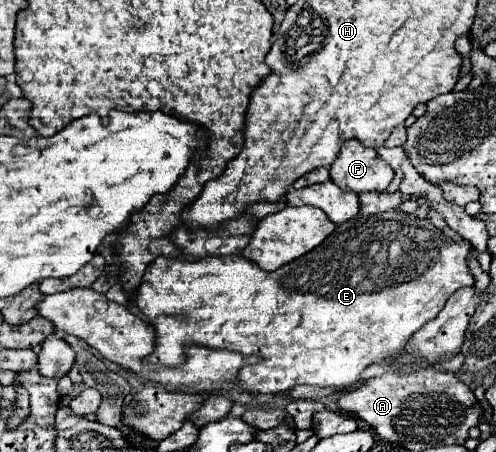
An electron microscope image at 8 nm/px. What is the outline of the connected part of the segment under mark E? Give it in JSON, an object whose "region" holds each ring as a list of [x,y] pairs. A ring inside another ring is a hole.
{"region":[[[389,210],[383,214],[375,214],[375,216],[361,216],[361,218],[351,218],[347,222],[343,222],[323,244],[319,244],[317,248],[313,248],[311,252],[303,254],[301,258],[273,270],[273,272],[265,272],[259,266],[255,266],[255,262],[243,258],[243,256],[205,256],[201,260],[189,262],[189,260],[177,260],[177,258],[165,258],[159,256],[155,262],[151,262],[143,274],[143,280],[137,288],[137,292],[133,294],[131,302],[137,304],[139,314],[151,322],[151,326],[155,328],[155,350],[147,356],[147,364],[157,364],[157,366],[167,366],[167,368],[175,368],[179,364],[185,362],[185,348],[191,344],[197,346],[207,346],[207,348],[215,348],[215,350],[233,350],[233,352],[241,352],[241,354],[253,354],[257,356],[261,362],[257,364],[247,364],[239,370],[237,374],[237,382],[241,382],[243,390],[257,394],[279,394],[279,392],[287,392],[297,384],[311,384],[311,386],[351,386],[357,384],[363,370],[367,366],[371,366],[375,360],[383,360],[383,358],[395,358],[401,354],[401,350],[405,348],[407,340],[429,320],[433,320],[445,306],[447,298],[463,288],[463,286],[471,286],[475,280],[469,274],[467,268],[467,254],[469,254],[471,244],[469,242],[453,242],[453,244],[443,244],[443,240],[439,240],[439,230],[431,224],[429,218],[417,218],[415,214],[403,214],[397,210]]]}

